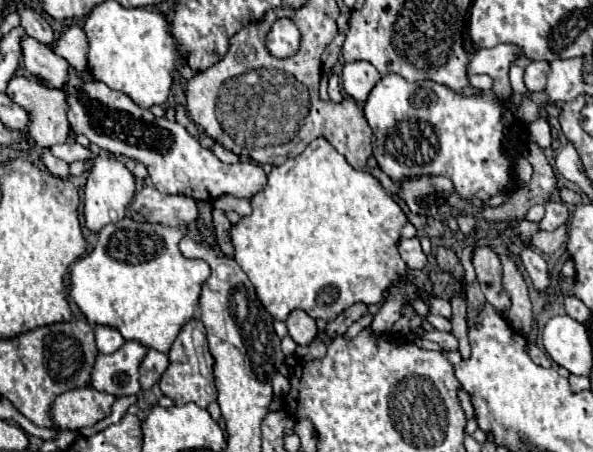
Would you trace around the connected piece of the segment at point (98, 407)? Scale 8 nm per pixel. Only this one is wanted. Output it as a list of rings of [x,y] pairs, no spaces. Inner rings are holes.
[[[93,387],[69,389],[55,399],[51,415],[61,431],[83,429],[83,427],[93,427],[95,423],[105,419],[111,413],[113,403],[115,395],[95,391]]]

